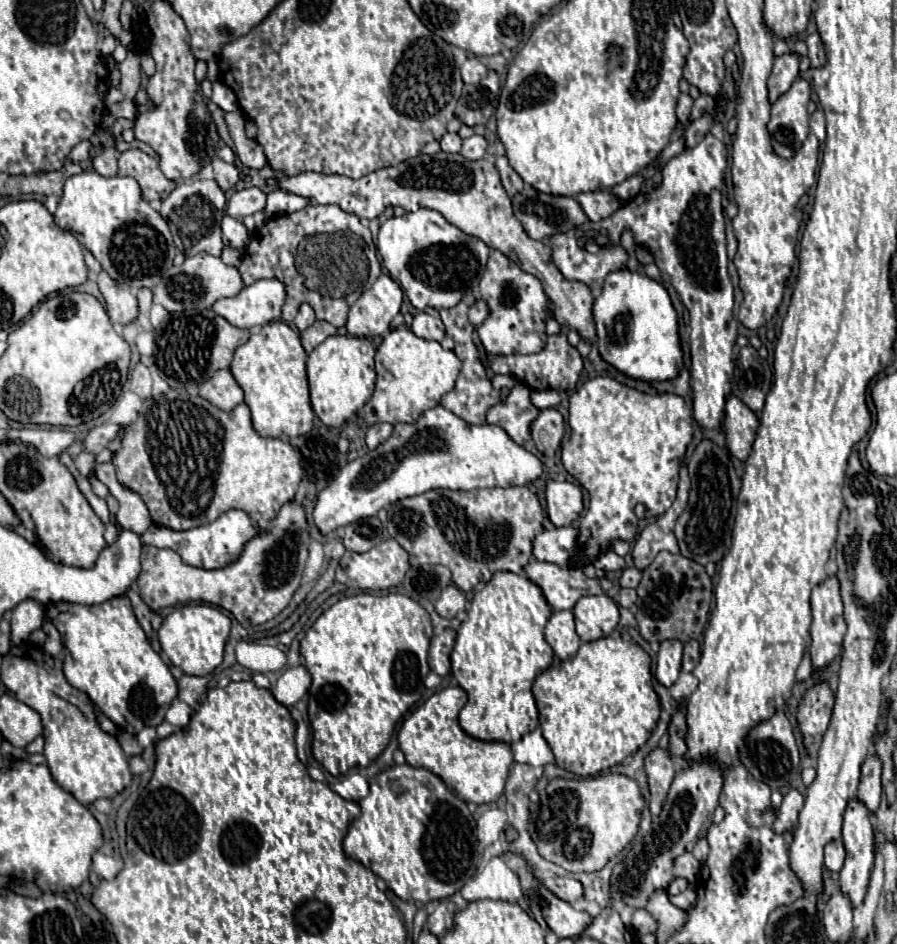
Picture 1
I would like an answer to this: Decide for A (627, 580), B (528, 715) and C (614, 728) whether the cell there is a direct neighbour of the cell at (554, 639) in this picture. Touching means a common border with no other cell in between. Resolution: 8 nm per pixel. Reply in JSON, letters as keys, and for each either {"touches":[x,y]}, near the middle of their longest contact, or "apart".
{"A":"apart","B":{"touches":[545,639]},"C":{"touches":[572,657]}}

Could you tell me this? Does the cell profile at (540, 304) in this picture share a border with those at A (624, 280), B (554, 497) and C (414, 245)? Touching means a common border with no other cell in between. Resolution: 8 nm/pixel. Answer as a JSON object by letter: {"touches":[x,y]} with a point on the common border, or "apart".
{"A":"apart","B":"apart","C":{"touches":[483,271]}}

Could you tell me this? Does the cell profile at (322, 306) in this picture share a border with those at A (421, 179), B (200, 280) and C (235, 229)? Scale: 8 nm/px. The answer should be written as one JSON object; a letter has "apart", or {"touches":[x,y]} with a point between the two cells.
{"A":{"touches":[341,208]},"B":{"touches":[240,276]},"C":{"touches":[247,243]}}

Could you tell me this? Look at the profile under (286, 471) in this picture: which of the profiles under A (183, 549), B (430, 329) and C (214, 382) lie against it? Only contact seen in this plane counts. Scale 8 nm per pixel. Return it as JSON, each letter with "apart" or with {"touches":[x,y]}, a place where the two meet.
{"A":{"touches":[207,523]},"B":"apart","C":{"touches":[216,406]}}

